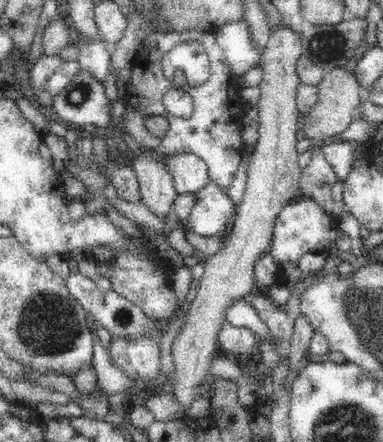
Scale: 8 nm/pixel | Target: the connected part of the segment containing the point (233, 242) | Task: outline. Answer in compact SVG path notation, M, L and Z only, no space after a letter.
M282 18L279 28L272 33L259 60L258 66L262 69L262 79L259 83L260 97L256 104L259 119L258 142L248 164L248 178L244 195L238 207L236 207L233 222L229 227L231 233L224 236L227 240L223 243L223 248L214 256L210 256L204 264L205 273L200 278L197 296L186 315L186 322L171 344L175 370L172 372L170 393L175 396L180 408L182 408L176 416L176 420L186 421L189 406L193 404L193 400L197 396L202 396L199 386L201 386L201 382L211 378L208 369L215 358L214 356L220 352L217 334L226 322L225 314L237 300L243 299L253 290L255 262L261 258L261 254L269 253L269 246L271 246L271 240L273 240L273 228L278 214L287 202L291 202L293 196L300 194L300 172L302 168L299 167L299 160L297 159L299 158L297 130L299 130L301 116L296 105L296 92L300 84L297 66L303 50L301 36L302 34L293 31Z

